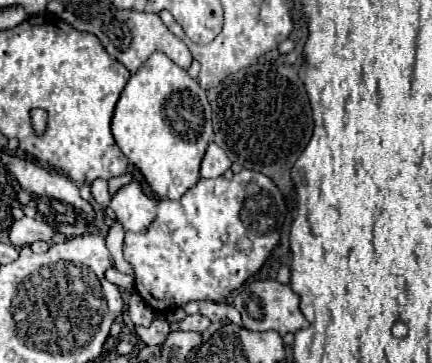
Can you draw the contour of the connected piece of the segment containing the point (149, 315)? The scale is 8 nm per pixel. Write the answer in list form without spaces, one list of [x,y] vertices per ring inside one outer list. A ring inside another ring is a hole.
[[[133,294],[129,298],[129,318],[133,320],[133,324],[139,326],[149,326],[153,322],[153,308],[147,306],[147,302],[143,302],[143,298],[139,294]]]

